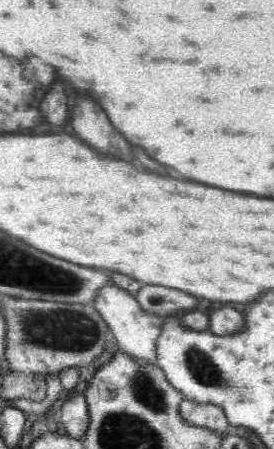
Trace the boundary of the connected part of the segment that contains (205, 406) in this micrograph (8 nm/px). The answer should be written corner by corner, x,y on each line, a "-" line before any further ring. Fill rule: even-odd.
185,399
181,403
181,416
187,422
197,426
207,426
211,430
224,431
228,427
228,418
218,405
198,400

